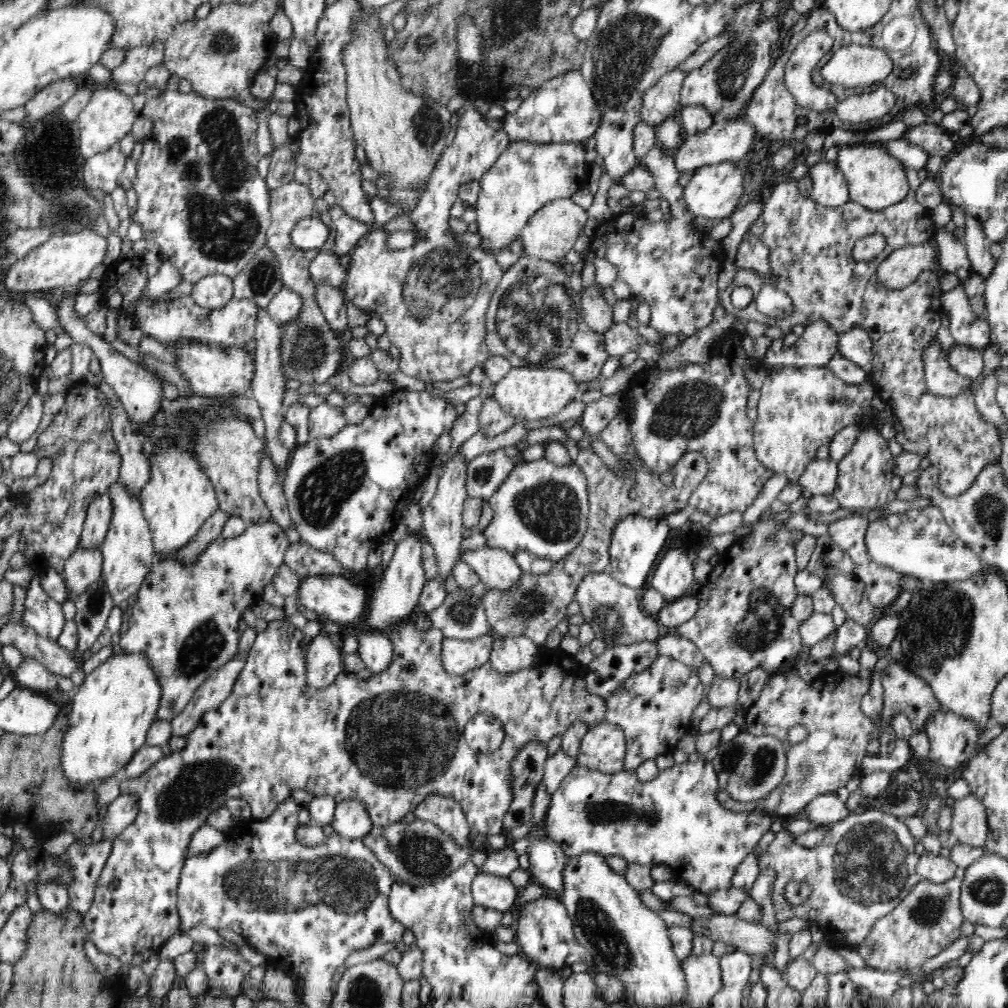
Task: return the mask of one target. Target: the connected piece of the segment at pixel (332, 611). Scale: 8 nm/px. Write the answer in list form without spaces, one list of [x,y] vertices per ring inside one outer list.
[[[319,575],[316,577],[302,577],[297,590],[297,606],[302,605],[316,612],[322,620],[337,622],[340,625],[359,625],[366,620],[368,610],[368,595],[366,588],[358,587],[348,582],[343,576]]]

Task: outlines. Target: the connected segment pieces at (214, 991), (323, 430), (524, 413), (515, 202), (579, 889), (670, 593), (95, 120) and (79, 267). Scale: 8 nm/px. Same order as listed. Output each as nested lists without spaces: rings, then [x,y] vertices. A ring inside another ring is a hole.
[[[210,945],[199,949],[200,964],[208,978],[204,996],[236,998],[242,992],[242,982],[252,966],[232,949]]]
[[[325,401],[309,412],[309,438],[328,438],[338,434],[347,425],[343,409]]]
[[[547,366],[512,367],[495,385],[493,400],[517,421],[544,420],[558,414],[578,392],[579,382],[562,369]]]
[[[510,139],[496,162],[479,180],[481,190],[473,205],[478,214],[473,229],[482,239],[478,248],[492,255],[508,249],[519,240],[530,218],[546,203],[571,198],[574,192],[584,189],[589,174],[585,151],[584,146],[574,140],[540,143],[530,139]]]
[[[593,849],[569,857],[561,872],[564,894],[560,901],[568,909],[575,937],[592,956],[593,970],[622,981],[624,1003],[638,1002],[648,1007],[668,1002],[684,1005],[686,977],[662,917],[642,903],[624,875],[611,869],[602,851]]]
[[[668,550],[660,561],[656,562],[647,586],[660,591],[668,602],[672,602],[687,596],[689,587],[694,581],[692,570],[694,566],[682,550]]]
[[[102,89],[93,91],[88,104],[81,110],[76,120],[79,129],[79,152],[82,158],[90,158],[94,154],[106,152],[119,143],[130,130],[140,112],[134,109],[130,96],[118,89]]]
[[[93,230],[80,234],[56,236],[50,238],[46,244],[40,244],[28,256],[20,258],[16,264],[12,264],[6,272],[6,290],[41,290],[49,292],[53,288],[66,288],[78,283],[88,281],[100,269],[100,262],[106,256],[108,242],[106,238],[98,236]]]

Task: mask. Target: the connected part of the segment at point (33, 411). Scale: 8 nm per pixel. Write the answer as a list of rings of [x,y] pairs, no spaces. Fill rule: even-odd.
[[[34,393],[28,404],[20,411],[20,414],[12,420],[7,430],[7,437],[15,442],[17,445],[21,445],[23,442],[30,440],[30,436],[38,430],[38,424],[43,410],[44,399],[38,393]]]

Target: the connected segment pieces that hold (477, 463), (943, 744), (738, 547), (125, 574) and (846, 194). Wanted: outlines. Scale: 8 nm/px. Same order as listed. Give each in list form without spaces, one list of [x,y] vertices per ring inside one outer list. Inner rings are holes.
[[[504,448],[484,452],[467,464],[468,498],[489,499],[516,466],[513,458],[504,453]]]
[[[942,710],[936,711],[924,726],[924,733],[929,739],[931,746],[929,758],[936,759],[940,766],[945,766],[946,769],[952,769],[954,772],[959,772],[963,764],[969,762],[978,751],[982,750],[978,744],[980,740],[980,731],[974,727],[972,721],[966,721],[964,717],[959,717],[951,711]]]
[[[770,510],[766,514],[762,513],[760,519],[762,520],[754,525],[756,532],[752,534],[752,538],[744,536],[742,540],[734,541],[723,554],[719,554],[712,576],[695,594],[696,614],[688,622],[668,631],[669,634],[691,640],[710,663],[715,675],[724,679],[739,680],[756,668],[768,673],[774,672],[784,666],[784,662],[798,656],[798,652],[802,650],[800,621],[791,615],[793,602],[799,595],[795,585],[795,576],[799,573],[795,554],[796,546],[802,540],[802,532],[778,530],[778,524],[772,520]],[[782,546],[790,546],[790,556],[778,556]]]
[[[116,482],[108,488],[112,499],[112,520],[108,534],[101,544],[103,556],[101,577],[113,598],[113,606],[119,606],[140,588],[146,574],[152,568],[152,556],[155,554],[150,525],[144,516],[143,507],[138,498],[127,490],[127,486]]]
[[[822,161],[809,168],[812,179],[810,198],[826,208],[840,208],[850,202],[850,192],[846,177],[837,168],[834,161]]]

